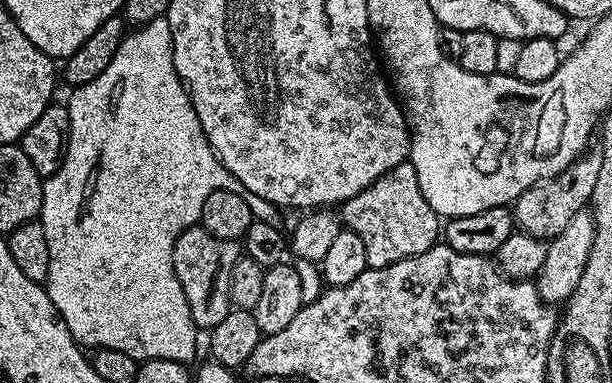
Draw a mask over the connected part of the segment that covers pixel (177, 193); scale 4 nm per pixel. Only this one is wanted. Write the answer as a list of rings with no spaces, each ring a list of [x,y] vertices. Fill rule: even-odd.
[[[162,17],[152,20],[128,33],[133,36],[133,39],[125,36],[111,61],[111,65],[107,65],[107,69],[103,69],[105,75],[99,73],[101,79],[95,77],[97,83],[80,84],[81,95],[70,94],[67,99],[69,127],[77,127],[77,135],[69,135],[73,139],[73,151],[65,148],[65,159],[62,161],[60,169],[44,180],[49,185],[47,249],[53,247],[53,253],[49,256],[47,290],[55,309],[61,314],[61,320],[67,325],[71,337],[82,348],[100,349],[106,347],[107,349],[119,349],[138,361],[170,359],[188,364],[189,358],[197,351],[199,328],[191,317],[191,309],[187,305],[183,285],[173,268],[173,250],[175,249],[175,241],[188,227],[196,227],[200,224],[203,201],[207,201],[207,197],[211,197],[211,193],[217,191],[217,183],[224,185],[229,183],[229,179],[225,179],[227,169],[221,171],[222,167],[217,167],[217,163],[213,163],[213,158],[218,156],[216,152],[209,155],[209,151],[205,151],[208,137],[201,139],[204,129],[197,131],[200,117],[193,107],[193,100],[190,98],[186,84],[182,82],[177,74],[176,65],[173,64],[173,34],[169,28],[168,18]]]

